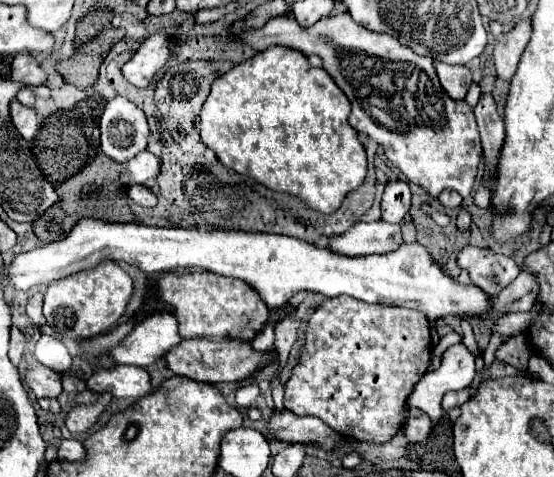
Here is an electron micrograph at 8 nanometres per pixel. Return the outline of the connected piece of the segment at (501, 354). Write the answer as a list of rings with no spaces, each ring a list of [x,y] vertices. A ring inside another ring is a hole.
[[[518,335],[503,343],[495,352],[495,357],[505,363],[526,371],[528,368],[531,351],[528,347],[526,335]]]

